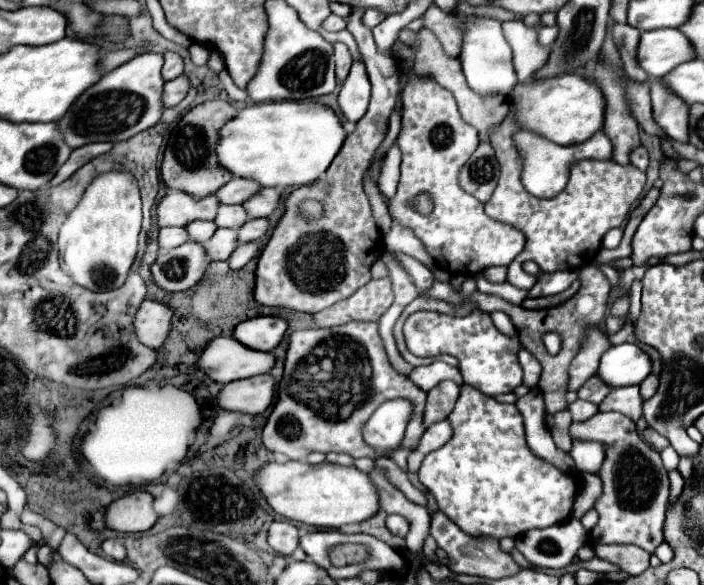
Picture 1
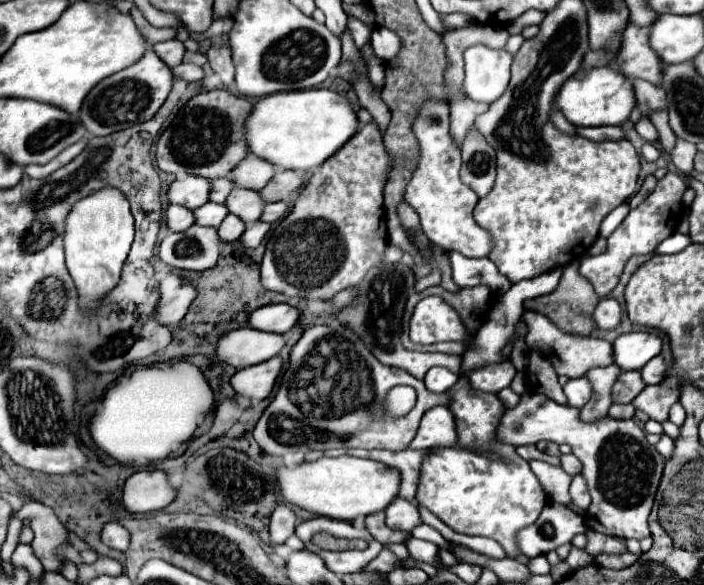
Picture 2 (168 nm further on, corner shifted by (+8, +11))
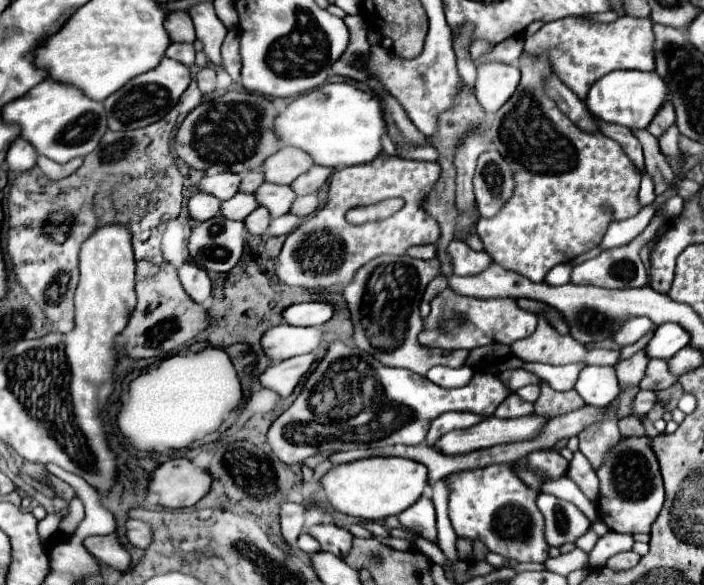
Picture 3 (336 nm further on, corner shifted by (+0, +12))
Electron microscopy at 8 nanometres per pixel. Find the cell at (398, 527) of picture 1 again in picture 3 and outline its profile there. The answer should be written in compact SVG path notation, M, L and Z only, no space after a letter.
M422 496L418 502L414 502L410 508L398 514L398 520L402 528L412 530L426 538L428 542L436 544L436 518L434 518L434 504L430 498Z

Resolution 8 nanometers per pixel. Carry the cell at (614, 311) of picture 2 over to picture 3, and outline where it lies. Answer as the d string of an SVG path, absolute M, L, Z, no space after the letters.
M630 316L628 320L624 320L616 332L614 332L614 342L618 342L620 346L632 344L636 342L642 334L646 334L652 328L652 322L646 316Z

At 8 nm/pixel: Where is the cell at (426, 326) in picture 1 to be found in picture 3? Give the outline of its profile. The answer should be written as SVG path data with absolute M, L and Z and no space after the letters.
M522 368L504 370L504 372L498 374L498 378L504 380L504 384L506 384L512 392L516 392L518 388L522 388L522 386L526 386L526 384L538 384L538 382L540 382L538 376L534 376L534 374L526 372L526 370L522 370Z

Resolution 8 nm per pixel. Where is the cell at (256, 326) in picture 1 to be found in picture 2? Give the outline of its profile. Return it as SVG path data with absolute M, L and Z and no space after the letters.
M266 305L250 315L250 325L260 331L288 333L300 321L300 311L292 305Z

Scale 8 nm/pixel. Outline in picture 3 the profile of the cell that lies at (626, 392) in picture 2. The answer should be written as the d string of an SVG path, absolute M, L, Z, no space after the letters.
M650 360L648 368L644 372L644 378L640 380L640 388L644 390L666 390L676 382L676 378L668 372L666 360Z

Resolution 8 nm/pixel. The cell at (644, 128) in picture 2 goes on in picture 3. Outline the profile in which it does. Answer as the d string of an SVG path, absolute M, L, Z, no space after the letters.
M670 126L662 136L660 136L660 150L664 152L664 156L680 156L680 150L678 150L678 128L676 126Z

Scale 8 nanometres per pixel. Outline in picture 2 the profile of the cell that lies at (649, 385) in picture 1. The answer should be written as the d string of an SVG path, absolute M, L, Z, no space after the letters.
M656 355L654 359L650 359L642 369L642 379L648 383L648 385L654 385L654 383L660 383L664 377L666 377L666 363L664 363L664 357L662 355Z

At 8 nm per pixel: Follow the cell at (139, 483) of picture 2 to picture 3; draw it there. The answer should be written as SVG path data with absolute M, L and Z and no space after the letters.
M172 458L160 464L148 482L148 490L160 496L164 508L186 508L194 506L212 484L212 476L196 468L186 458Z

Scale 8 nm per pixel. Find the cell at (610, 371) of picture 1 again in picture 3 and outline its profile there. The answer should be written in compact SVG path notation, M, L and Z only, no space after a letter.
M662 324L656 328L654 336L650 338L650 342L646 344L644 352L648 358L672 358L680 348L688 346L688 332L684 332L684 328L680 328L678 324Z

